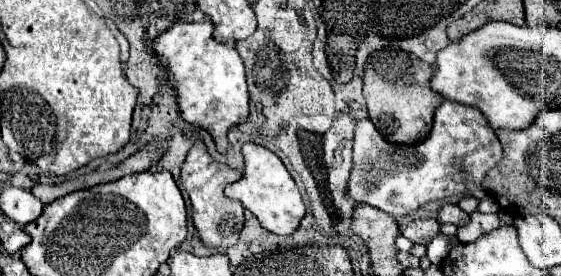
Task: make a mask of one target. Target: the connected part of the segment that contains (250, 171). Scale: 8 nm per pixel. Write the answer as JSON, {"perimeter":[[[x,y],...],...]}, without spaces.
{"perimeter":[[[244,144],[242,152],[244,152],[244,166],[246,166],[244,176],[238,182],[228,184],[224,194],[228,198],[240,200],[244,208],[248,208],[268,232],[290,236],[294,230],[298,230],[300,220],[306,214],[306,206],[302,202],[302,194],[296,182],[288,174],[282,160],[268,148],[260,144]]]}

